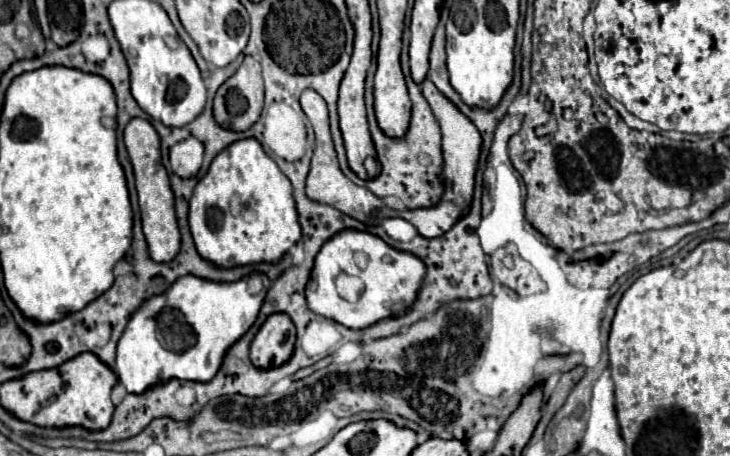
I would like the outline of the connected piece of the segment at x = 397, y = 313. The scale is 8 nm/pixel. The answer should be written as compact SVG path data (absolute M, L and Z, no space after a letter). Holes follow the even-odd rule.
M345 229L333 235L317 253L305 295L309 309L313 313L333 319L349 329L365 329L383 319L401 317L401 313L409 313L409 309L415 305L419 297L423 279L425 279L425 263L419 257L413 257L411 253L395 251L383 239L371 233ZM357 251L363 251L369 257L365 271L361 271L353 261L353 255ZM352 275L359 275L363 280L359 281ZM358 299L357 303L349 303Z

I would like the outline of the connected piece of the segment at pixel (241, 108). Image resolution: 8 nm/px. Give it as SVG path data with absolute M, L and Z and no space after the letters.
M245 57L237 73L227 79L215 95L213 103L213 117L217 125L229 131L247 131L261 115L263 109L263 77L261 77L261 65L253 57Z

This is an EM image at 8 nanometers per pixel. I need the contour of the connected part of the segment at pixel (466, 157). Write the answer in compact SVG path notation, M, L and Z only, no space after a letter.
M425 79L421 83L421 93L423 97L427 99L427 103L431 105L433 109L433 115L441 127L441 135L443 135L443 159L445 159L445 165L443 165L443 177L449 185L449 193L457 193L463 195L465 199L471 199L473 197L473 185L475 185L475 171L479 167L479 155L481 155L481 135L477 133L477 127L445 97L437 91L437 87Z

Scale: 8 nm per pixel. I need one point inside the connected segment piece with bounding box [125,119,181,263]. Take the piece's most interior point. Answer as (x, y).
(160, 227)

